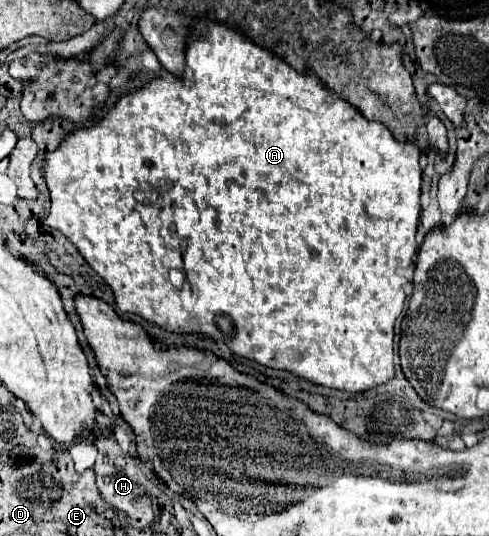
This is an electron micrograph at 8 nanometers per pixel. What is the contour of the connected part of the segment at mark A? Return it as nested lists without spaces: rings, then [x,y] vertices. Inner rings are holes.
[[[198,19],[198,23],[194,23],[192,31],[194,33],[190,33],[188,39],[186,39],[186,67],[184,67],[182,75],[174,75],[174,73],[162,69],[162,73],[158,77],[154,77],[152,81],[144,83],[144,87],[122,95],[116,101],[116,105],[112,109],[108,109],[108,113],[96,125],[76,127],[74,131],[66,133],[64,139],[60,141],[60,145],[58,145],[58,149],[44,157],[44,163],[42,163],[40,171],[42,171],[42,177],[48,185],[50,199],[52,199],[52,207],[50,207],[48,217],[44,219],[44,225],[48,225],[52,229],[58,229],[62,235],[66,235],[78,247],[80,255],[90,263],[90,267],[112,287],[114,297],[116,297],[116,305],[122,313],[136,313],[136,315],[140,315],[140,317],[144,317],[152,323],[158,323],[166,329],[170,329],[170,331],[176,331],[176,333],[198,333],[198,335],[222,339],[236,355],[242,355],[242,357],[252,359],[252,361],[256,361],[260,365],[266,365],[266,367],[286,369],[286,371],[290,371],[298,377],[304,377],[304,379],[308,379],[312,383],[318,383],[318,385],[324,385],[324,387],[356,393],[356,391],[366,391],[366,389],[372,389],[376,385],[386,383],[388,379],[394,377],[394,345],[392,345],[392,339],[394,339],[394,321],[402,313],[402,307],[404,307],[404,301],[406,301],[406,293],[404,293],[404,285],[408,283],[406,269],[412,265],[416,249],[418,249],[418,245],[414,241],[414,235],[416,235],[418,217],[420,217],[420,181],[422,181],[422,169],[420,169],[420,163],[418,163],[420,147],[414,147],[414,143],[408,143],[408,141],[396,141],[392,137],[392,133],[382,123],[368,121],[366,117],[360,115],[360,111],[354,105],[340,99],[340,95],[334,95],[334,91],[328,91],[322,85],[322,81],[318,79],[318,75],[314,75],[314,71],[310,71],[310,69],[306,69],[304,73],[296,71],[284,59],[278,59],[278,55],[274,55],[274,53],[266,51],[264,47],[260,47],[258,43],[250,41],[238,29],[218,25],[216,21],[210,21],[210,19],[204,19],[204,21]],[[172,267],[180,269],[186,277],[186,283],[182,285],[182,289],[176,289],[170,282],[169,271]]]

